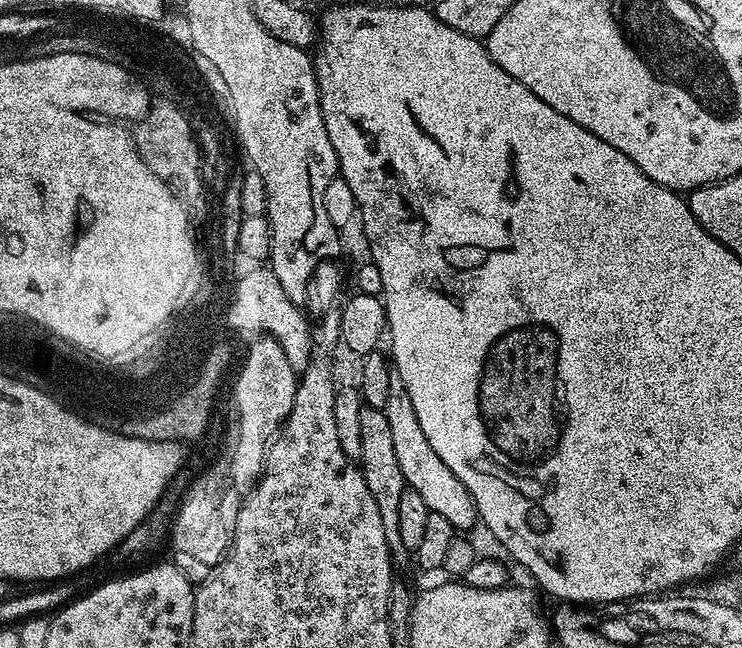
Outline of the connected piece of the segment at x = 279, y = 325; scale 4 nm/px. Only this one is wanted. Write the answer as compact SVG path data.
M271 267L253 268L252 271L243 273L239 279L236 301L232 304L232 312L236 315L237 322L244 328L253 328L253 333L276 339L292 368L303 370L309 367L313 359L311 356L314 343L309 317L302 311L301 305L286 298L286 290L282 290L282 282L278 282Z

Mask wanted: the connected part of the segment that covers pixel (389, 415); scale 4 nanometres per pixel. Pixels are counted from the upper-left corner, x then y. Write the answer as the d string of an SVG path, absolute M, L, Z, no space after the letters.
M393 374L390 378L390 395L383 410L386 422L390 422L390 438L394 441L398 466L402 466L405 485L418 490L428 511L442 514L453 530L477 527L476 503L470 498L466 486L462 486L462 482L458 482L455 474L444 465L442 458L434 454L430 442L426 442L426 434L422 434L422 426L418 426L418 418L410 406L410 394L406 394L406 386L398 375Z

